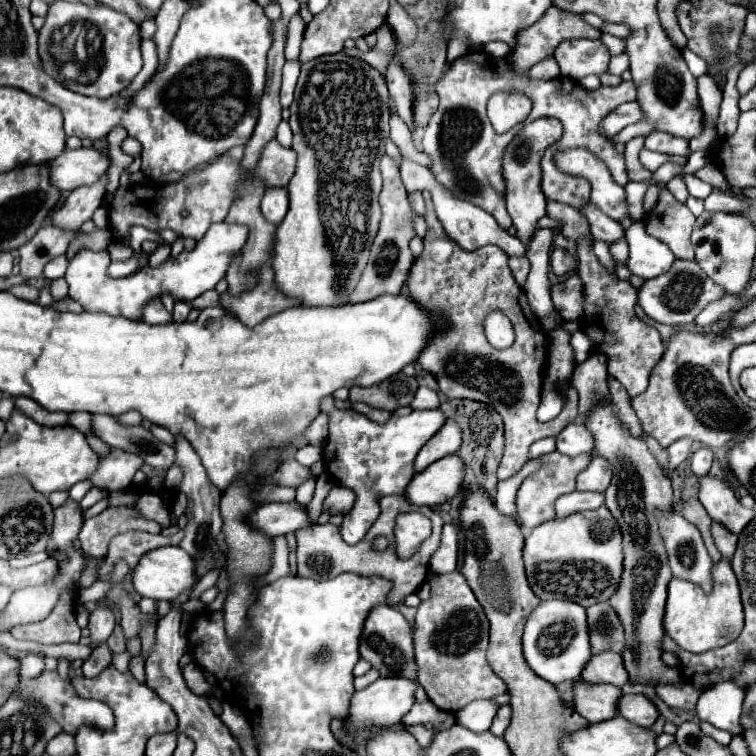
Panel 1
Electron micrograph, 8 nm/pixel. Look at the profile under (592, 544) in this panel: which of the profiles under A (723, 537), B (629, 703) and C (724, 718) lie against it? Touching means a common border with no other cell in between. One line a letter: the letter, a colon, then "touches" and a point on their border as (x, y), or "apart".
A: apart
B: apart
C: apart

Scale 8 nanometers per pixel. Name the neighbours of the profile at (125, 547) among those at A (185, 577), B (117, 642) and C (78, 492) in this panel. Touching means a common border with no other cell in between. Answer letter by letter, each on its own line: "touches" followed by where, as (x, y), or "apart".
A: touches (153, 549)
B: apart
C: apart

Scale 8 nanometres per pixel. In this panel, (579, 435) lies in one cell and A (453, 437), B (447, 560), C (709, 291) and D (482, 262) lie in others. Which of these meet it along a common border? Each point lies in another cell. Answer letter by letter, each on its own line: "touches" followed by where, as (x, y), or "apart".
A: apart
B: apart
C: apart
D: touches (565, 427)

